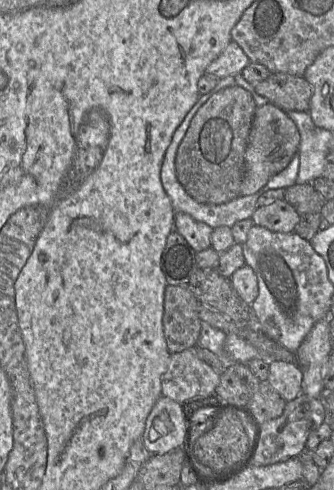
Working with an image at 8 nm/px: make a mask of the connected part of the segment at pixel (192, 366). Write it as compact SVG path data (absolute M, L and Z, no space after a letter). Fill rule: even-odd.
M192 347L171 354L161 382L162 395L183 404L195 397L213 396L220 382L220 374L201 360Z

